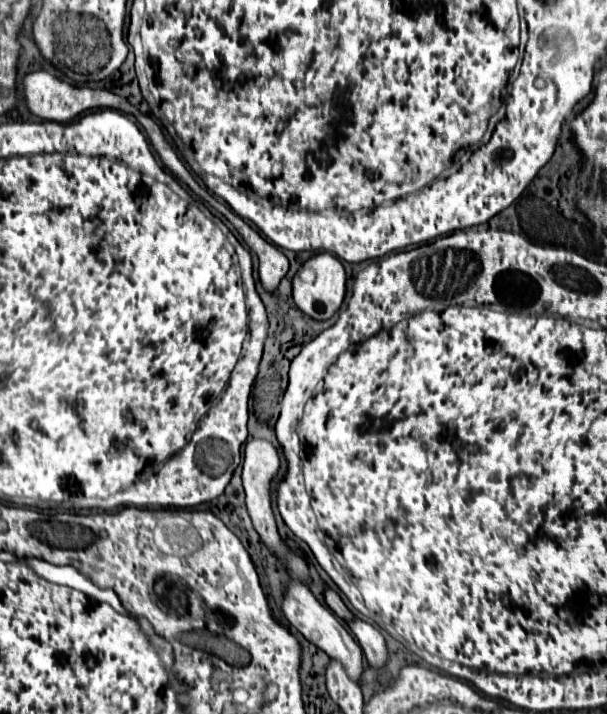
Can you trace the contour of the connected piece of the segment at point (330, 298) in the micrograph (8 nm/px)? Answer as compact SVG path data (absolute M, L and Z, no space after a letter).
M318 253L318 255L310 257L300 267L300 271L296 273L296 277L292 279L292 299L294 299L296 307L302 313L310 315L312 319L330 319L340 309L340 305L344 301L344 293L346 293L344 267L330 253Z

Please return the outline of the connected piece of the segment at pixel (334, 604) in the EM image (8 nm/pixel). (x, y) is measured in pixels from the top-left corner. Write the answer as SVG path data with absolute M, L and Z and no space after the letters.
M324 585L324 599L326 599L326 605L328 605L340 619L348 621L350 617L354 617L354 615L348 611L348 607L342 603L342 599L338 597L338 593L332 591L332 589L326 587L326 585Z

